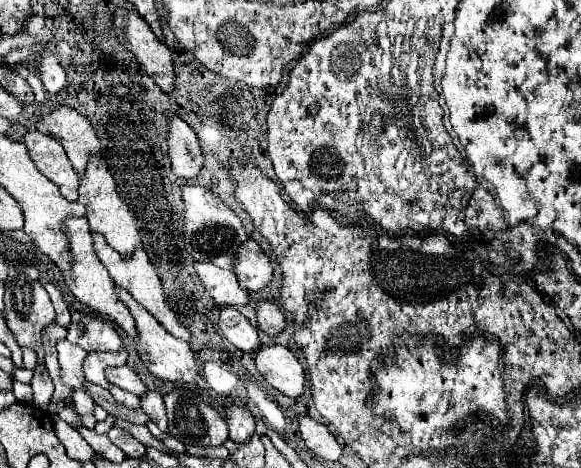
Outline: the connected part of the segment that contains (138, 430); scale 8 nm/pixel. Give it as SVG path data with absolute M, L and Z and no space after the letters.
M117 419L117 421L115 421L115 425L117 425L117 427L121 427L121 429L125 429L125 431L129 431L129 433L131 433L137 441L141 441L145 447L155 447L155 449L167 451L167 449L163 449L163 443L161 443L159 439L155 439L155 437L149 433L147 425L131 425L131 423L121 421L121 419Z

